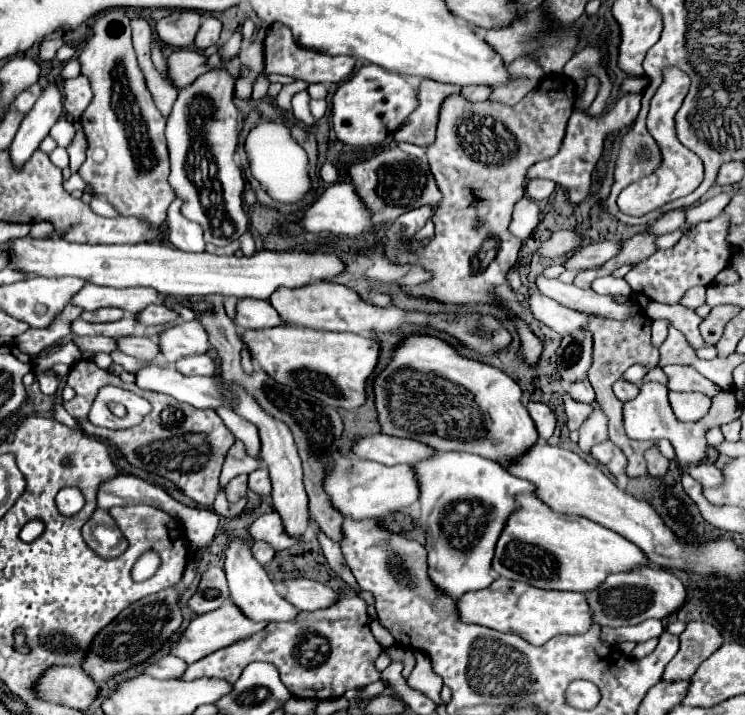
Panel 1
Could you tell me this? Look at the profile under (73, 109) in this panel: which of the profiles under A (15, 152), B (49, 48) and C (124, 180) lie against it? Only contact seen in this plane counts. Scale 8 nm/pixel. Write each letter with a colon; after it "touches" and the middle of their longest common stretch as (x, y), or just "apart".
A: touches (61, 102)
B: apart
C: touches (92, 93)

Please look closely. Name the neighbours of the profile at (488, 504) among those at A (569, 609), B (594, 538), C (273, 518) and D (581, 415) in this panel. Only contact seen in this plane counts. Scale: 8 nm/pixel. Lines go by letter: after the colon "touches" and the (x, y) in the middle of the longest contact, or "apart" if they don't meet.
A: touches (477, 589)
B: touches (504, 525)
C: apart
D: apart

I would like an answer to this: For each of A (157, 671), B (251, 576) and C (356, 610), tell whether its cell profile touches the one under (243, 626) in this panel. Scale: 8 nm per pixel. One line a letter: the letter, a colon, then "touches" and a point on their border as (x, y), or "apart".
A: touches (179, 658)
B: touches (246, 616)
C: touches (228, 645)

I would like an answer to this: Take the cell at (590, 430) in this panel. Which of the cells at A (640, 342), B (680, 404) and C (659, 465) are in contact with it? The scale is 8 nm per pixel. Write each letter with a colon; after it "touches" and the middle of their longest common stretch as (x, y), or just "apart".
A: touches (605, 416)
B: apart
C: apart

